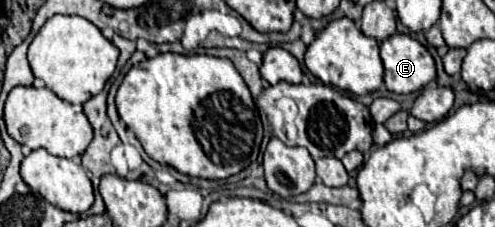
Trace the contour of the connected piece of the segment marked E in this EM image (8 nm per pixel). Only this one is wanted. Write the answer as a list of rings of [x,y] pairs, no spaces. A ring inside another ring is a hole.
[[[393,35],[381,43],[385,85],[389,91],[415,93],[437,79],[431,53],[409,35]]]

